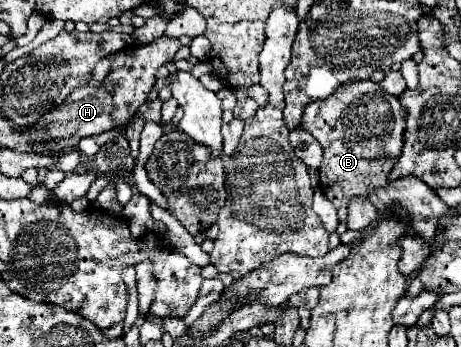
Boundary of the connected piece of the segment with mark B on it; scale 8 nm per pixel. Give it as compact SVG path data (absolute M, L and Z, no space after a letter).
M352 80L350 84L340 86L330 98L314 100L304 108L302 128L310 132L324 150L324 162L318 172L320 190L336 206L338 220L346 222L346 208L354 196L366 196L368 188L378 188L388 184L388 174L402 154L404 128L406 128L406 108L400 106L398 98L384 92L380 84L372 80Z

